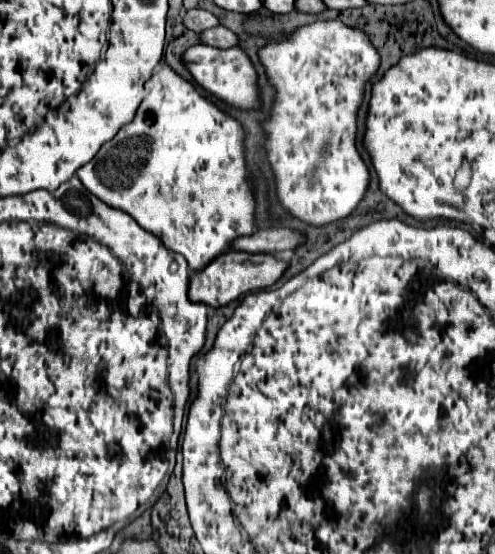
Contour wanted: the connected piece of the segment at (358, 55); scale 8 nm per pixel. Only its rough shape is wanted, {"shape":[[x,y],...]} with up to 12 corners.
{"shape":[[328,20],[264,46],[280,202],[314,226],[364,198],[364,32]]}

